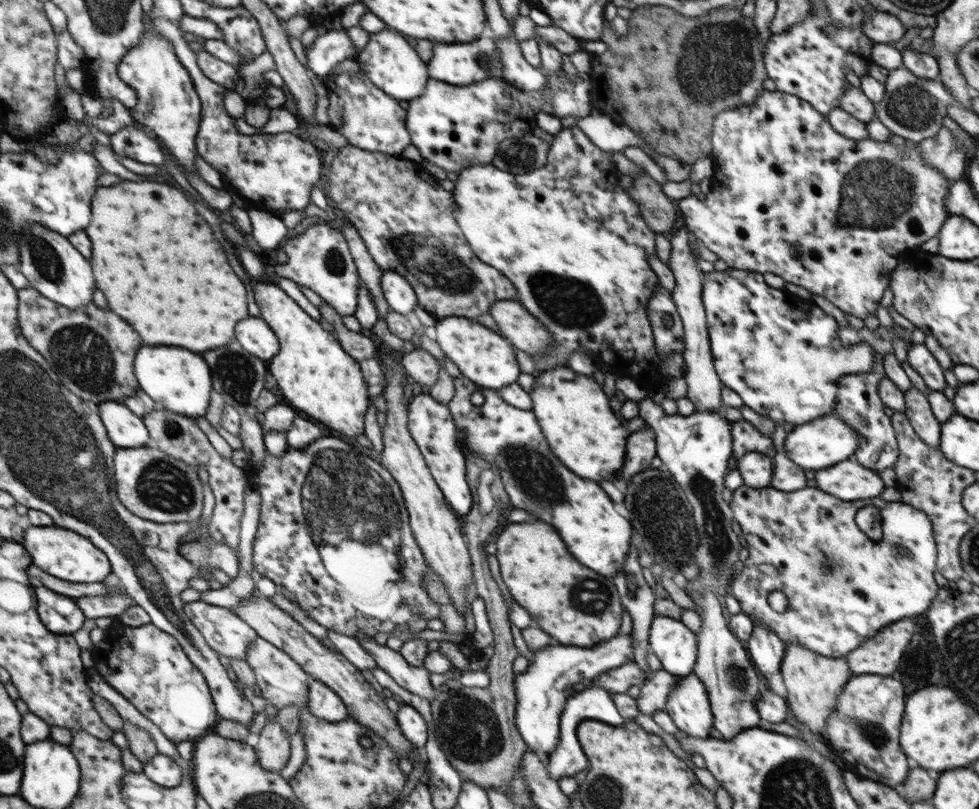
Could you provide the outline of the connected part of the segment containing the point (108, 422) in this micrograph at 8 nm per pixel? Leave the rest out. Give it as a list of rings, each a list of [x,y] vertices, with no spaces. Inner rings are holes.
[[[106,401],[98,404],[107,434],[122,448],[140,448],[152,444],[150,430],[138,415],[123,402]]]

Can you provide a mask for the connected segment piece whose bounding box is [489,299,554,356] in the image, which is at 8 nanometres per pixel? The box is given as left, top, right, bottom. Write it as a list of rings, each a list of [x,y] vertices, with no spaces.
[[[517,300],[493,302],[489,313],[502,336],[518,350],[540,356],[549,353],[554,346],[546,327],[534,320],[532,314]]]

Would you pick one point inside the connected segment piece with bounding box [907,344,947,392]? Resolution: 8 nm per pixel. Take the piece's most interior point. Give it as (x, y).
(920, 358)

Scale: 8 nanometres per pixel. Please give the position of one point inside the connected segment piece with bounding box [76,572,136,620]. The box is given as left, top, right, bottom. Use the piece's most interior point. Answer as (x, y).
(113, 605)

